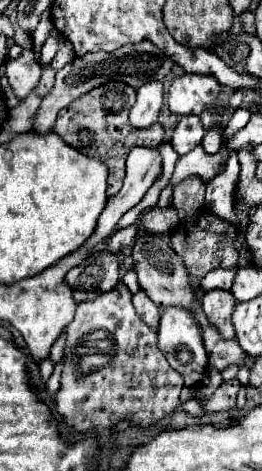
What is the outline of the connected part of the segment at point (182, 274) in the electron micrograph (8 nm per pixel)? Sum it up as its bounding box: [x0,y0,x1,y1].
[131,233,195,307]

